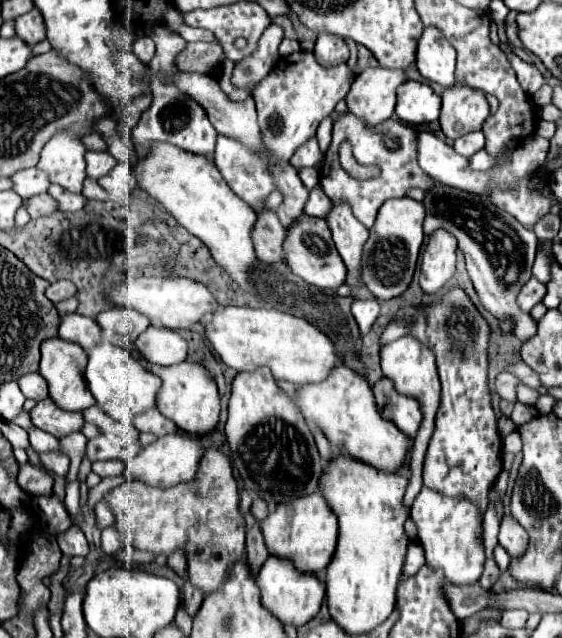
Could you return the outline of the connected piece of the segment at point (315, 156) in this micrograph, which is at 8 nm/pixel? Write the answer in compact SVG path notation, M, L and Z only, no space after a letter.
M309 138L303 146L299 146L299 150L295 150L295 154L291 156L291 164L295 168L299 166L315 166L315 162L321 158L321 152L319 152L319 146L317 146L317 138Z

